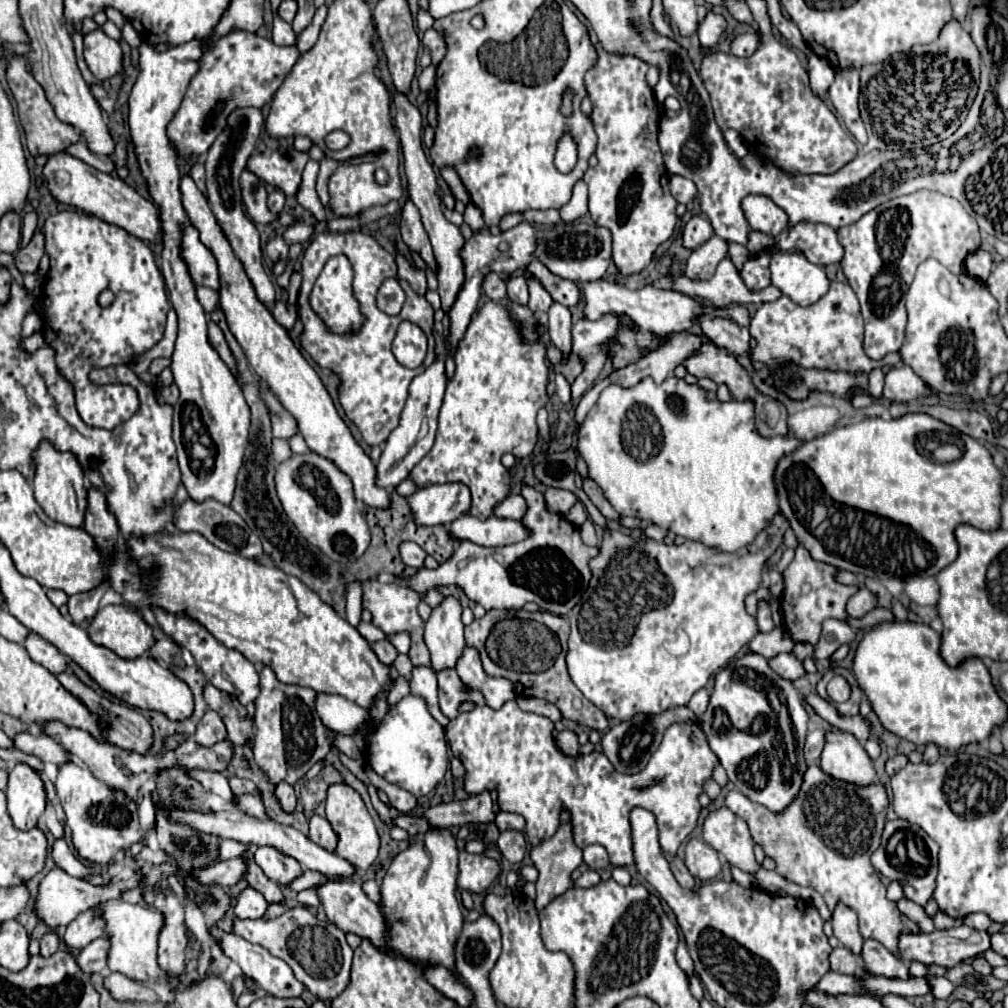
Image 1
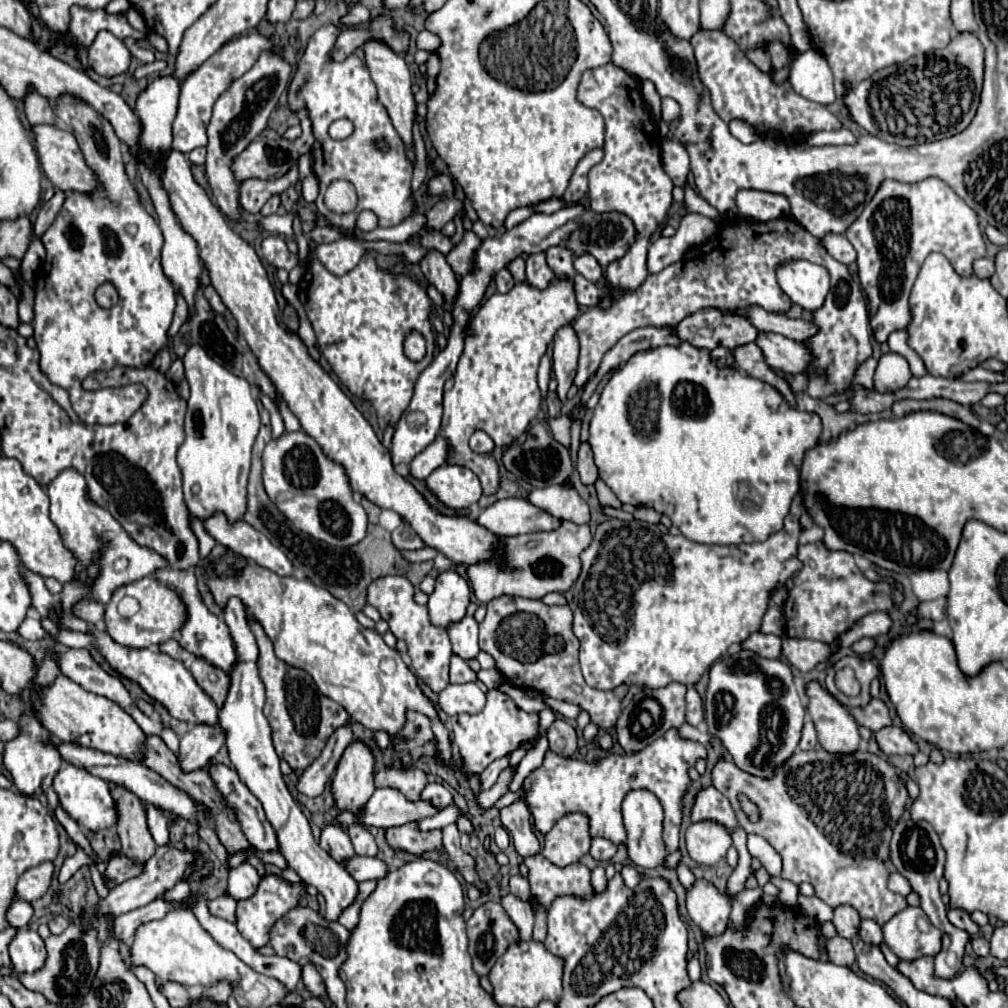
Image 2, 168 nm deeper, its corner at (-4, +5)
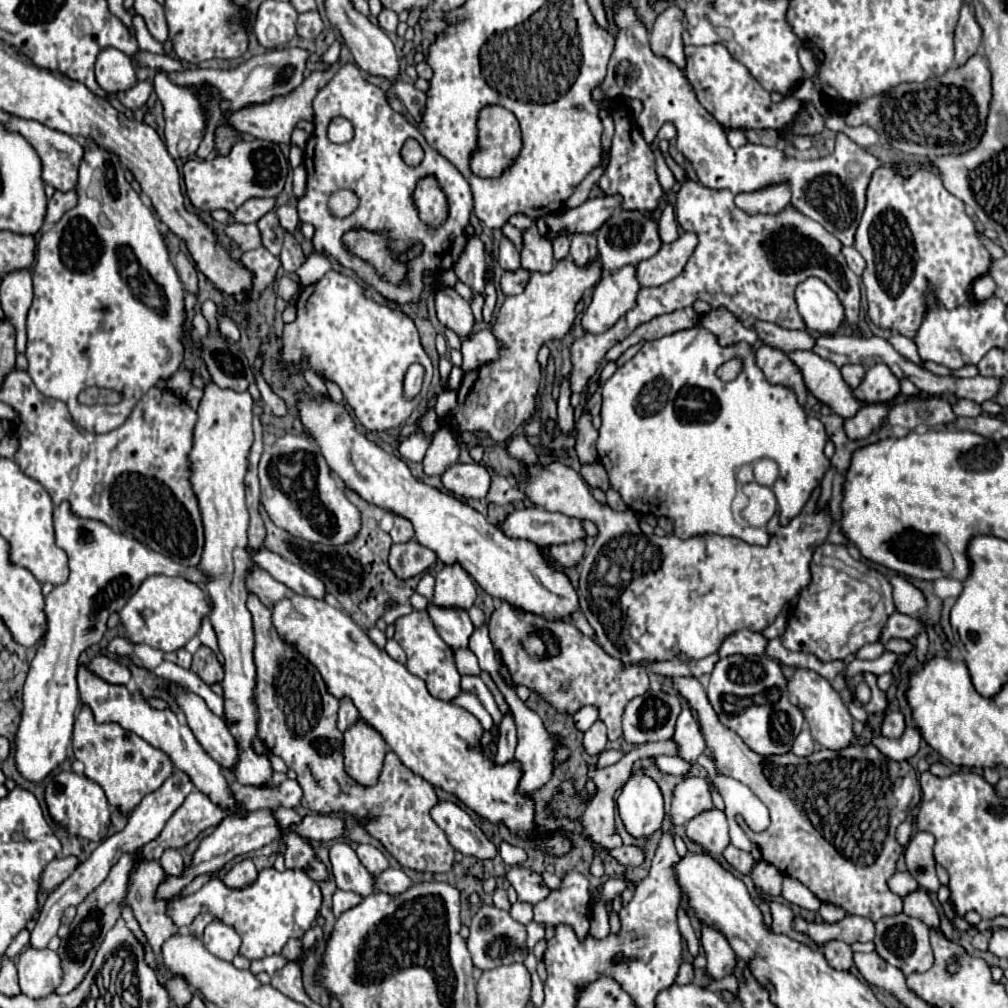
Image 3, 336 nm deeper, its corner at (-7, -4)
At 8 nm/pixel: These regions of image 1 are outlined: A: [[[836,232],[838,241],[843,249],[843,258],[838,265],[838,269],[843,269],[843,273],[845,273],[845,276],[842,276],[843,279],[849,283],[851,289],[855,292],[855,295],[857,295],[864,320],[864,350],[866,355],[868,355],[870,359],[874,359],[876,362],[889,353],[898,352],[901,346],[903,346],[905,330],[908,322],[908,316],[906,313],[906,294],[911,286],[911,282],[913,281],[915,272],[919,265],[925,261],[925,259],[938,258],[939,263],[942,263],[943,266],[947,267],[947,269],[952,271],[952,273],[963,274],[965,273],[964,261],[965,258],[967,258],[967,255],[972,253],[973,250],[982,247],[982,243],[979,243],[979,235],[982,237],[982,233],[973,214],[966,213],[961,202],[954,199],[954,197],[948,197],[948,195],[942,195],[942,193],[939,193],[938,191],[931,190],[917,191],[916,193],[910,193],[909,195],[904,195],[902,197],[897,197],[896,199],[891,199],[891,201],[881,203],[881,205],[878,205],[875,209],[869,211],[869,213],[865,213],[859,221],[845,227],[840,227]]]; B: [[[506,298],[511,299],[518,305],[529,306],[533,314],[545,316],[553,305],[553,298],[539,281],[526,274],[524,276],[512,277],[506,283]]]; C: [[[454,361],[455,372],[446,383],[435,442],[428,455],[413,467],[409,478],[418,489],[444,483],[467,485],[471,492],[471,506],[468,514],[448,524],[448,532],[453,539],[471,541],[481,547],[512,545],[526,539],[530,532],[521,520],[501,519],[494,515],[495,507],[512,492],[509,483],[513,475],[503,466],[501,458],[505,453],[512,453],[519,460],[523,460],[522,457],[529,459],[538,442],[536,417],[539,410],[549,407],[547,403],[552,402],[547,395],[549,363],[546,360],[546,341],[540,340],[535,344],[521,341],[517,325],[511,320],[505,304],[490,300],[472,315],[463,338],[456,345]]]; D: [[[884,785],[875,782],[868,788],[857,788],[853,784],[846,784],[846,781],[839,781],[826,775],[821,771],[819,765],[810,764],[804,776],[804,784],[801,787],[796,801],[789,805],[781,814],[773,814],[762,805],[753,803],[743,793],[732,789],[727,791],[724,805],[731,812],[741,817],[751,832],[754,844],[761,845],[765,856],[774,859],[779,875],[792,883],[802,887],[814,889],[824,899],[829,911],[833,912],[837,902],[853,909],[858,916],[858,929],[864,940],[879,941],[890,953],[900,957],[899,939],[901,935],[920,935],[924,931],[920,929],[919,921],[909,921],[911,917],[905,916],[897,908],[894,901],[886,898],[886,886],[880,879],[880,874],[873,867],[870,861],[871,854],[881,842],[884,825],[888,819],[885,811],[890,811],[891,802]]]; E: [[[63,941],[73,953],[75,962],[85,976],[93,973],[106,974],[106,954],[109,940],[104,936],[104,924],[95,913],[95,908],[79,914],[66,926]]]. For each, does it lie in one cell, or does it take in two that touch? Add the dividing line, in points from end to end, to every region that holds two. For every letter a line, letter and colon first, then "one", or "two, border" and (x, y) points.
A: one
B: two, border (525, 276), (528, 290), (528, 305)
C: two, border (493, 513), (485, 519), (468, 514)
D: one
E: two, border (103, 936), (91, 940), (75, 953)

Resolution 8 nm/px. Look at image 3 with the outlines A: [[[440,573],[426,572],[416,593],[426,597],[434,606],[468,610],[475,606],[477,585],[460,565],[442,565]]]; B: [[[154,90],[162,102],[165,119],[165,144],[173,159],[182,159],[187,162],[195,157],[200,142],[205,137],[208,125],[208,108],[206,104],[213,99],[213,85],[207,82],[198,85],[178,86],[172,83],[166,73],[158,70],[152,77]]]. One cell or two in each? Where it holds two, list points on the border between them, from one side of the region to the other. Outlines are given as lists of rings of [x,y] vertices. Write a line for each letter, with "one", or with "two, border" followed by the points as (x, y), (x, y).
A: two, border (434, 573), (434, 591), (431, 600)
B: one

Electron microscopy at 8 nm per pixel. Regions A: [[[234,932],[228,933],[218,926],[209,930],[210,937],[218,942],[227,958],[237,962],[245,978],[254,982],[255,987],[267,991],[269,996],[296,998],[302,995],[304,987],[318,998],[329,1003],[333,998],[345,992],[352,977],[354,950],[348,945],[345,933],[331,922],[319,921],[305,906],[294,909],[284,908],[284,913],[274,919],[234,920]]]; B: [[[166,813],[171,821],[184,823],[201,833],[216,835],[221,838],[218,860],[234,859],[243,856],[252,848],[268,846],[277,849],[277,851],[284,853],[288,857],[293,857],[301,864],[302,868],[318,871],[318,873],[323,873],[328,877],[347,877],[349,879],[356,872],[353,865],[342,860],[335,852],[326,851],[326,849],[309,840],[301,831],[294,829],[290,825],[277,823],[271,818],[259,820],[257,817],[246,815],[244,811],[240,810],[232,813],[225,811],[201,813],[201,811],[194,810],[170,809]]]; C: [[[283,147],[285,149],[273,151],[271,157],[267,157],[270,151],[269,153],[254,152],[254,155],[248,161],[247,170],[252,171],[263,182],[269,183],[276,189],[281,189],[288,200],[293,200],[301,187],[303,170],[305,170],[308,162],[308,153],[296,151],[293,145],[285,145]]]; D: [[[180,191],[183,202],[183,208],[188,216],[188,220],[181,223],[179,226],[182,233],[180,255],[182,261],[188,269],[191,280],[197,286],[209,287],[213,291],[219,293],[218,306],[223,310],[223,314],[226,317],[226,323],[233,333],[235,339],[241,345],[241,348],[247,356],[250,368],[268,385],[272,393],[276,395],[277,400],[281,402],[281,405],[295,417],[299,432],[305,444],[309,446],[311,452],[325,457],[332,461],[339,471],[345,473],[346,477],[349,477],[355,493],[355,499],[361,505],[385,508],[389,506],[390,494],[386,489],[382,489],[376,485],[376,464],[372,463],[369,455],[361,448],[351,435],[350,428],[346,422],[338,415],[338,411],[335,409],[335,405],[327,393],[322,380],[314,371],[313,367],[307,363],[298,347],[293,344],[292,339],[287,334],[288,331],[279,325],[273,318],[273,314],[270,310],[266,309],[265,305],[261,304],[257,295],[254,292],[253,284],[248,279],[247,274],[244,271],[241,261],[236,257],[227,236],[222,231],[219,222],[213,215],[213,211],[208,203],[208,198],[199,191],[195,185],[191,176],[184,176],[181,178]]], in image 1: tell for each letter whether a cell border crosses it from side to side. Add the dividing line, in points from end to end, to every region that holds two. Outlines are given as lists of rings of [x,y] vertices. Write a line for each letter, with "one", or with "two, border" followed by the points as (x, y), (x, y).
A: two, border (233, 933), (264, 946), (274, 956), (278, 956), (304, 986)
B: two, border (221, 840), (225, 838), (238, 840), (251, 848)
C: one
D: two, border (188, 220), (195, 226), (200, 240), (212, 252), (217, 263), (219, 273), (218, 292)

